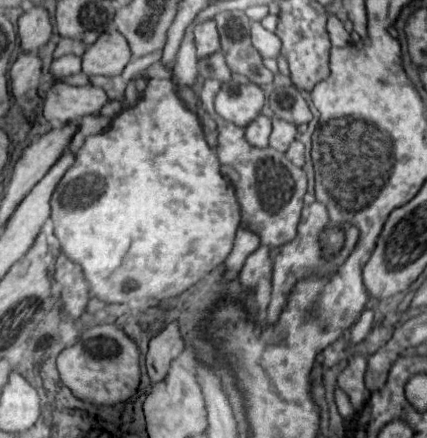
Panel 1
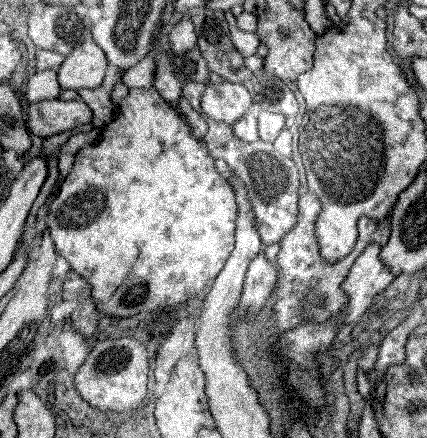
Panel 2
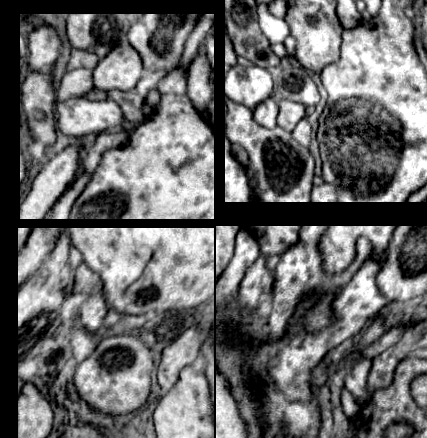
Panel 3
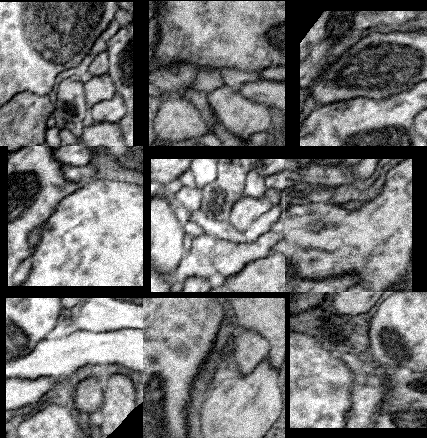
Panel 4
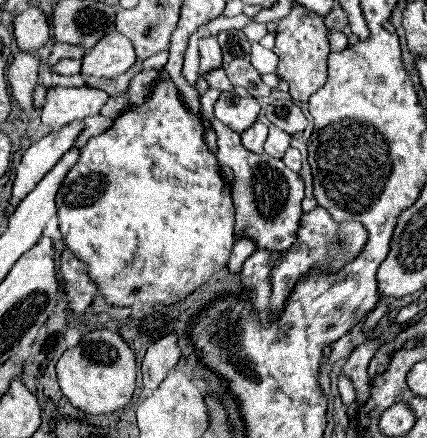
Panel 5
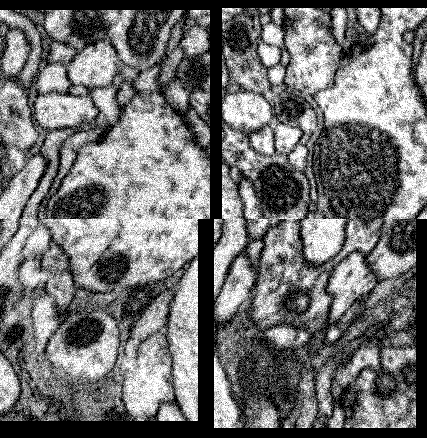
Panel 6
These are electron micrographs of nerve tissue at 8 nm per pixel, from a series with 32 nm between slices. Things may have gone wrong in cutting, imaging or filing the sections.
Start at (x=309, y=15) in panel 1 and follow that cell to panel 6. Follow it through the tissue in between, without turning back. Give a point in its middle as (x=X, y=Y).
(x=315, y=56)

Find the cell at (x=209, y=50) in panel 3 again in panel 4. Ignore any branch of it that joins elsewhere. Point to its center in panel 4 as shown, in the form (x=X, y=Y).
(x=246, y=209)

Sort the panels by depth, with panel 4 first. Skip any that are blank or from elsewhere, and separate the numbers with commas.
4, 5, 1, 3, 2, 6

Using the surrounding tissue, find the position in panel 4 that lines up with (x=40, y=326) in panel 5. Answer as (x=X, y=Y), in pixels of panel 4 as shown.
(x=421, y=403)

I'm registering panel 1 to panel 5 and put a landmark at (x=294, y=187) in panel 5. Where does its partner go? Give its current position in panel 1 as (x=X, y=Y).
(x=298, y=183)

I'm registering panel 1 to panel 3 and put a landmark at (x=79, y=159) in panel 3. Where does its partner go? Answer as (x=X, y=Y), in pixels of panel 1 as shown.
(x=61, y=143)

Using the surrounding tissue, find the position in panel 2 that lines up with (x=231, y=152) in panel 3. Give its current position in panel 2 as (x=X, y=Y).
(x=215, y=170)

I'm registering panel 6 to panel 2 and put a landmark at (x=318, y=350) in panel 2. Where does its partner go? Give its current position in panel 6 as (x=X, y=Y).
(x=294, y=348)

